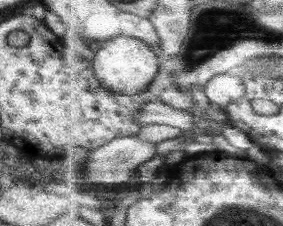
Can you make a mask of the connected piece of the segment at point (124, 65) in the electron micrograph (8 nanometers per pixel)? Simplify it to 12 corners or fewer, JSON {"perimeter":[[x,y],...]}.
{"perimeter":[[133,36],[107,39],[93,62],[100,81],[138,95],[158,75],[159,53]]}

